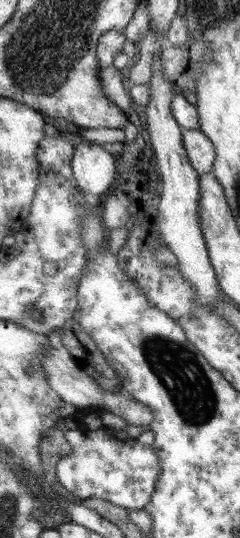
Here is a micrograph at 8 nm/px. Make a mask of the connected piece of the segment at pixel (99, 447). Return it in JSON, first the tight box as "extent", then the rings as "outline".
{"extent":[55,426,161,508],"outline":[[[106,426],[97,430],[84,427],[69,429],[64,435],[71,443],[71,452],[57,462],[55,475],[70,497],[99,497],[121,508],[145,508],[152,498],[157,476],[161,474],[161,459],[152,445],[141,443],[138,438],[131,437],[125,429]]]}

